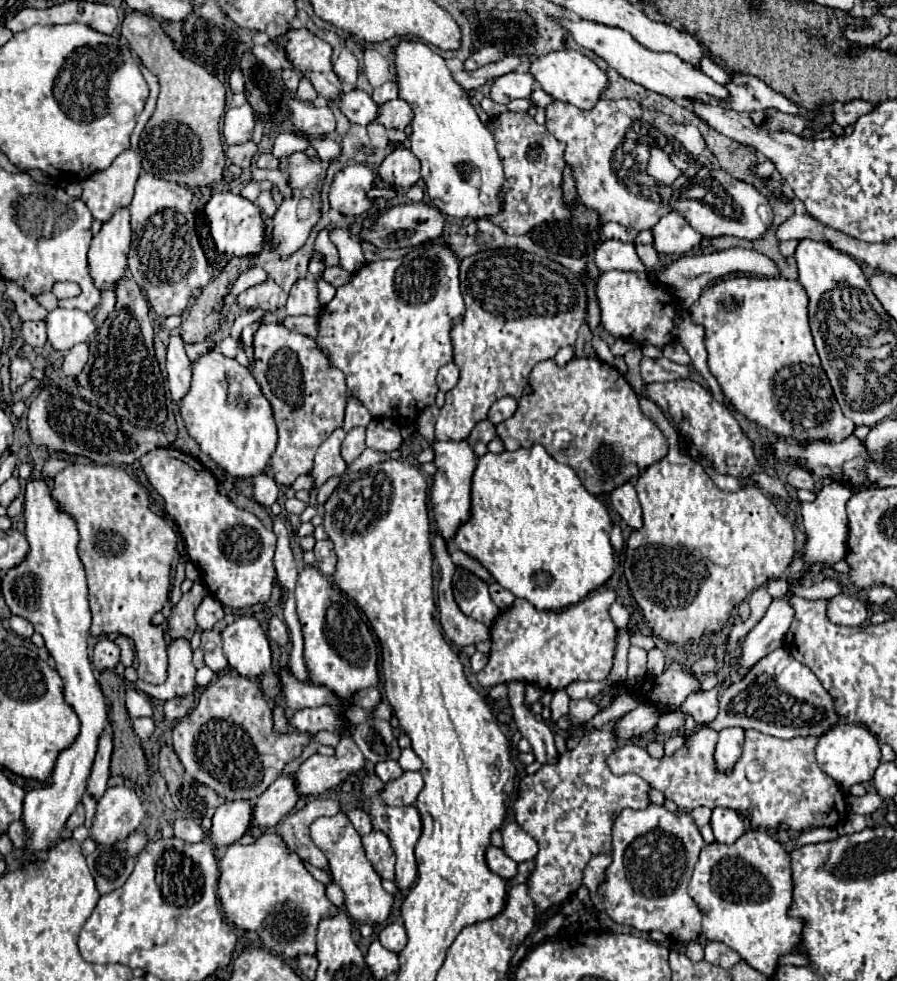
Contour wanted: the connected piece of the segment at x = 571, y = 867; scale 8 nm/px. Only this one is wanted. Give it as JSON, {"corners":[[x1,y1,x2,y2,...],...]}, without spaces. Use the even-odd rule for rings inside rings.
{"corners":[[595,729,583,735,575,749,567,749,559,755,559,761,553,765,543,765,537,773,525,775,519,781,517,801,513,803,513,813,517,825,527,831,539,845,539,853,535,855,535,869,527,879,527,891,533,903,545,911,551,905,559,905,567,897,575,895,581,887,583,869,591,857,601,853,611,853,611,827,623,809,645,809,651,805,649,791,651,785,643,781,635,773,613,775,607,767,607,757,619,747,617,737,611,729]]}

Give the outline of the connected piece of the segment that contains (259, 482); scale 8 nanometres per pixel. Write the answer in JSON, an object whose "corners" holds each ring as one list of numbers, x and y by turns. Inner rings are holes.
{"corners":[[259,473,253,477,253,495,255,499,265,505,265,507,271,507,275,501,277,501,277,495,279,495,279,487,275,483,275,479,267,473]]}

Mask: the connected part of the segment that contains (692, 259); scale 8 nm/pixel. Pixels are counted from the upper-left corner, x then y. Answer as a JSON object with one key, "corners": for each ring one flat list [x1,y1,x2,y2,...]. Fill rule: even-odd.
{"corners":[[733,247,733,249,725,249,725,251,715,251,715,253,709,253,709,255,683,255,683,257,671,261,665,267,657,275,657,281,667,285,671,295,677,299,677,303,687,309,699,299,703,287,709,281,719,279,719,277,729,275,729,273,751,273,751,275,759,275,759,277,779,277,781,275,775,261,771,261,767,255,761,255,761,253,753,251,753,249]]}

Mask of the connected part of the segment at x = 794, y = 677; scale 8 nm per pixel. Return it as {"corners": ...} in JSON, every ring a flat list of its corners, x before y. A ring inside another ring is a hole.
{"corners":[[779,647,759,659,741,681,729,685,723,691,719,697,719,715,711,727,721,731,725,727,739,725,743,729,757,729,779,739,793,739,801,735,819,737,837,721,839,717,835,713,833,701,813,671]]}

